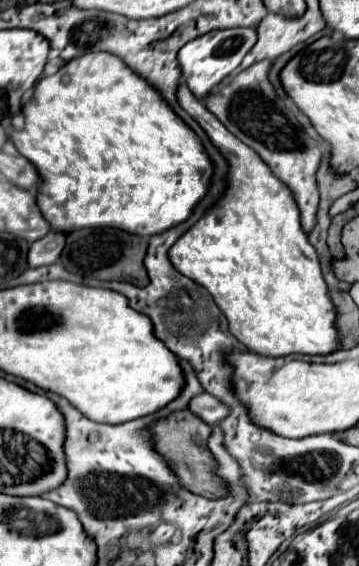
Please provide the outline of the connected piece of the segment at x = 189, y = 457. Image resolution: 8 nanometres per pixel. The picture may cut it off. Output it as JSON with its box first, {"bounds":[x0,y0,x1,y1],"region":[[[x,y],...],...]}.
{"bounds":[152,410,228,498],"region":[[[190,410],[174,412],[166,420],[154,422],[152,434],[156,440],[156,450],[176,470],[184,488],[188,488],[194,494],[206,496],[206,498],[220,498],[228,494],[228,484],[216,476],[216,460],[212,452],[208,450],[208,438],[212,434],[212,428],[206,422],[202,422],[202,418],[198,418]]]}

